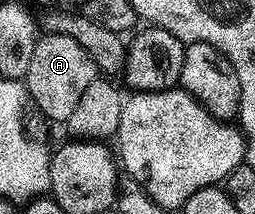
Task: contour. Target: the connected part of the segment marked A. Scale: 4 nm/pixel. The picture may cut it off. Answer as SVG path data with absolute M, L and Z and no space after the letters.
M46 33L37 40L24 78L26 94L29 102L38 106L40 114L47 115L52 122L62 125L72 117L84 89L88 89L88 85L92 85L92 81L99 78L99 75L92 57L79 42L67 35Z

